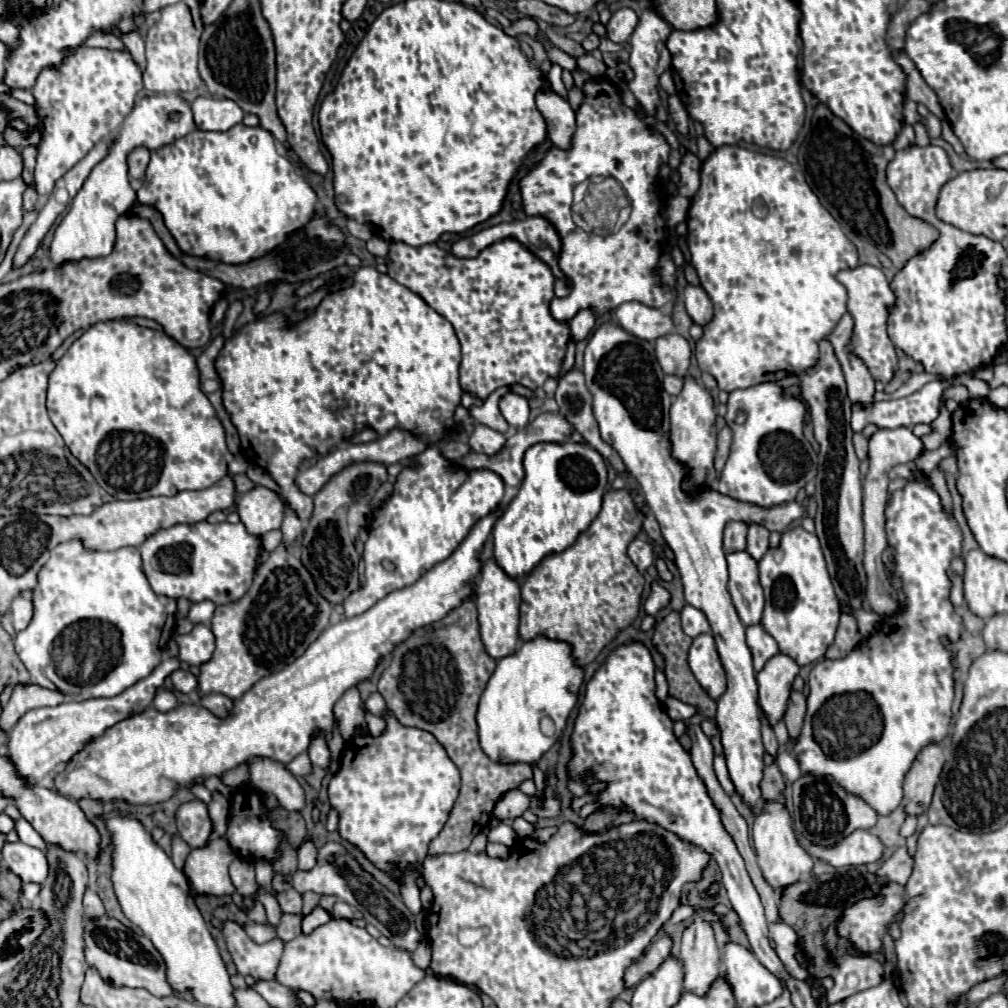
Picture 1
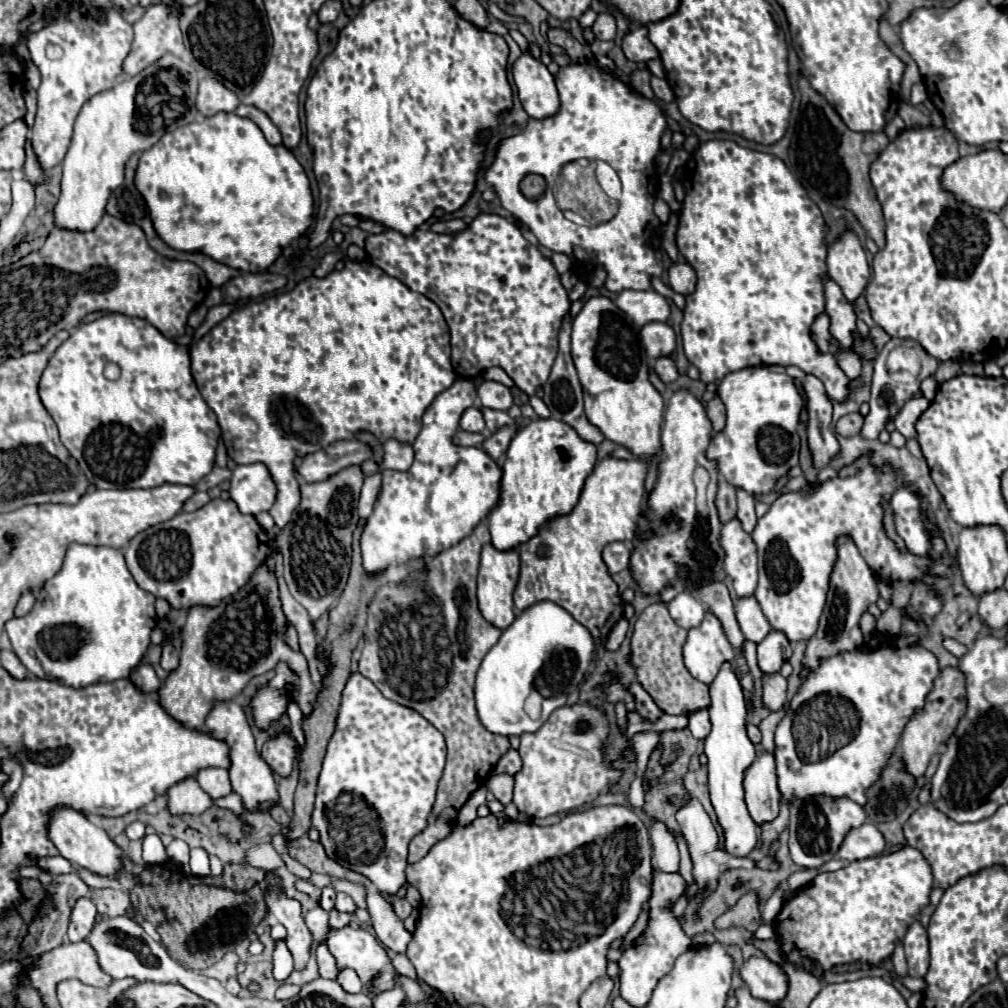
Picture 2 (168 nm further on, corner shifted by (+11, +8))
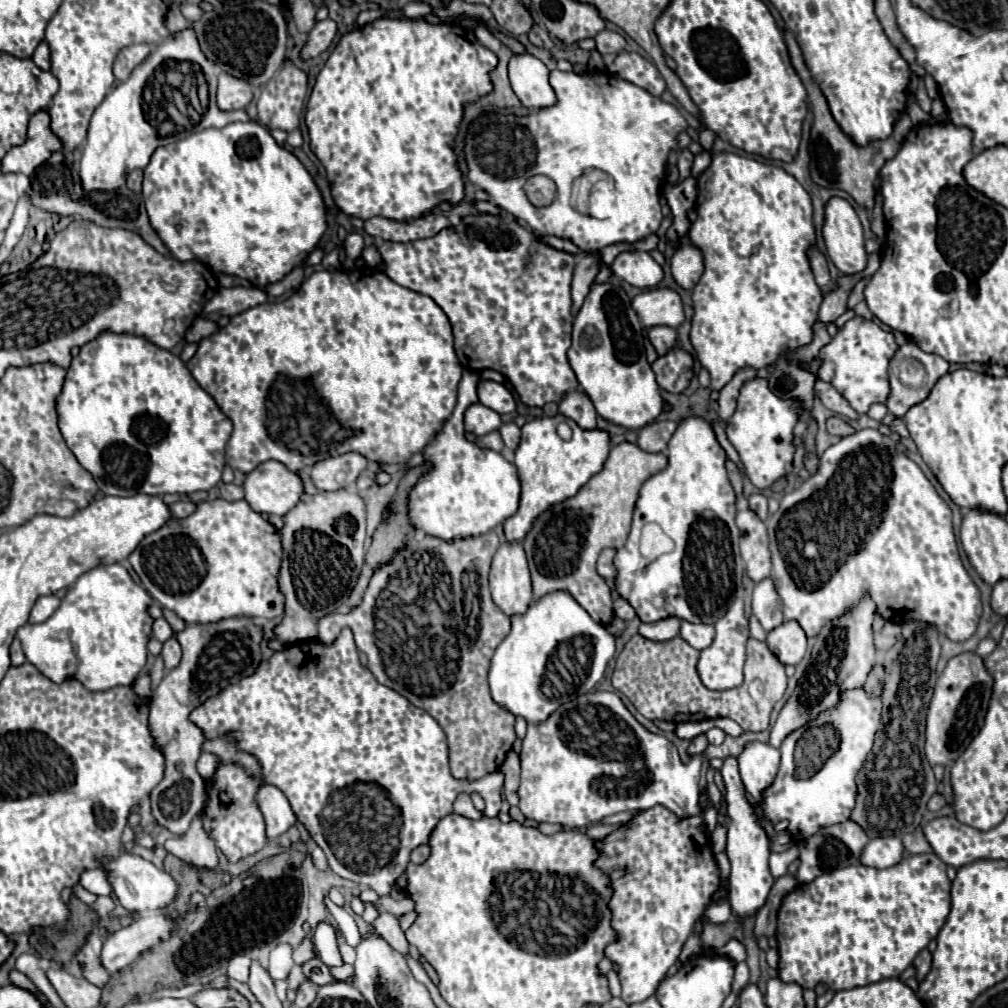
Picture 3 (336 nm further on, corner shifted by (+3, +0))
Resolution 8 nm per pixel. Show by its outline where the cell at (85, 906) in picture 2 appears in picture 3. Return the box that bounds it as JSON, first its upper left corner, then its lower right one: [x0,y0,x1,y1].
[75,932,109,988]

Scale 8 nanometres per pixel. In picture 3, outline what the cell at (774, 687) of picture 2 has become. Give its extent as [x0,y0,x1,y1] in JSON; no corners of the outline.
[613,634,787,732]

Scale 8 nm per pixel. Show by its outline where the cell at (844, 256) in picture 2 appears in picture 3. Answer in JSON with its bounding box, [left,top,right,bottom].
[823,198,867,272]

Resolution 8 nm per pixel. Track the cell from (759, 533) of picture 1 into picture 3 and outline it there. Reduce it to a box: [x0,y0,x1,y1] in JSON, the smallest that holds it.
[749,494,767,520]

